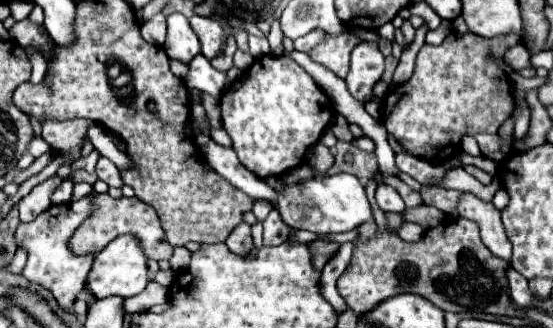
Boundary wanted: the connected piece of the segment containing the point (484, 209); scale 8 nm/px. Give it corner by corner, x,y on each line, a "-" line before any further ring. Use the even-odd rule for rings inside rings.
464,193
458,203
458,213
464,219
478,223
482,243
500,259
512,259
512,243
500,221
500,211
492,203
484,203
478,197

